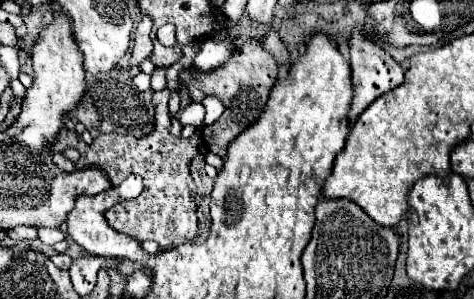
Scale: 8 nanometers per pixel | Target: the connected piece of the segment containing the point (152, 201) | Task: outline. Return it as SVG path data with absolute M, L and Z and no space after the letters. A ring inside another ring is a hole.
M168 90L154 92L154 108L156 128L146 138L100 134L92 144L84 144L84 140L76 132L64 128L58 134L58 140L52 144L52 150L64 152L66 148L76 148L80 152L76 168L100 166L108 174L112 186L118 186L130 174L140 174L144 178L144 192L134 200L118 202L106 212L106 220L116 232L128 234L136 240L156 240L162 250L168 250L180 242L190 242L196 238L196 186L190 176L188 164L198 154L196 148L203 144L203 140L198 131L189 140L170 134L172 120L168 116Z

